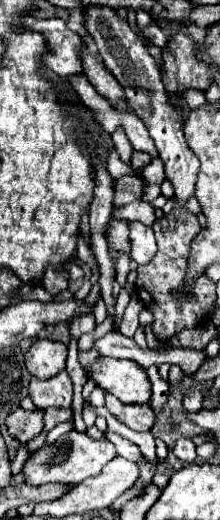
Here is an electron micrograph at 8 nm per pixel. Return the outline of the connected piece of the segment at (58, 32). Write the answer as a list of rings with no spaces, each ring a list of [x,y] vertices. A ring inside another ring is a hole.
[[[59,18],[37,20],[27,28],[43,34],[43,38],[47,42],[49,52],[47,52],[47,56],[43,56],[43,64],[47,68],[51,68],[59,76],[81,74],[81,64],[79,64],[81,38],[79,38],[79,34],[71,32],[63,20],[59,20]]]

